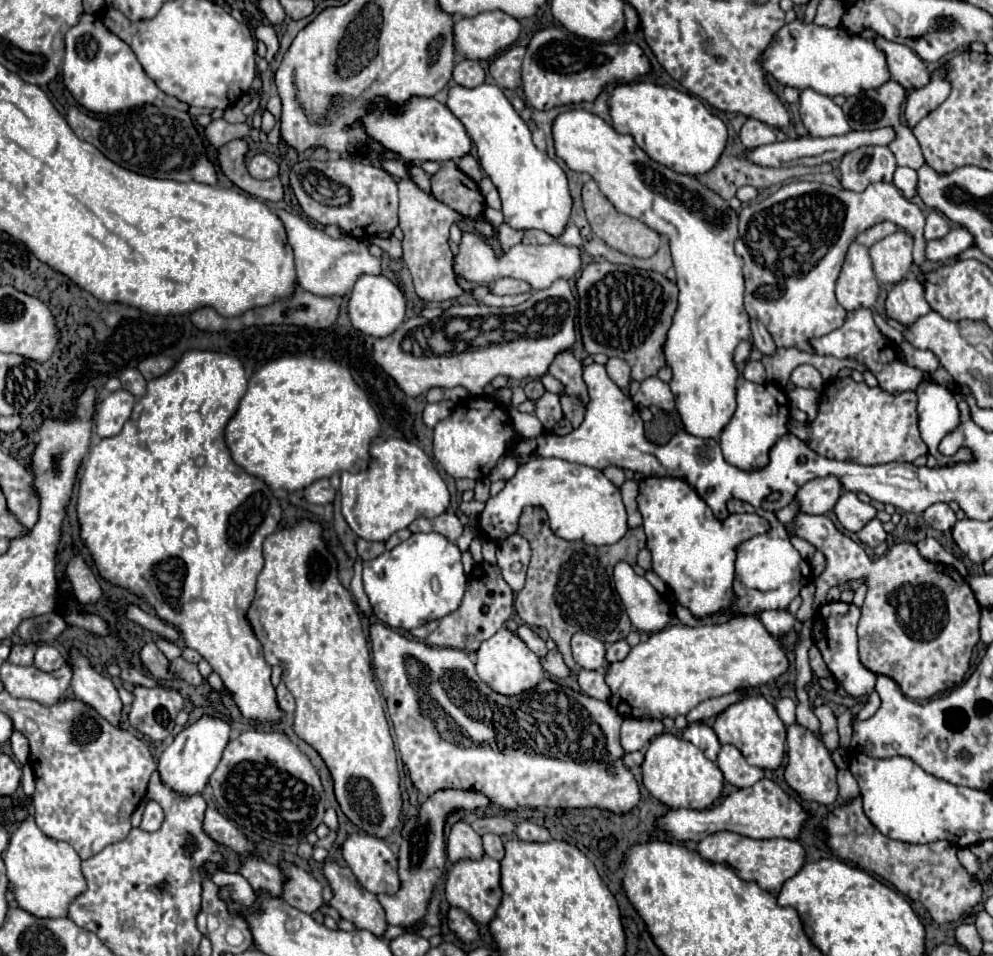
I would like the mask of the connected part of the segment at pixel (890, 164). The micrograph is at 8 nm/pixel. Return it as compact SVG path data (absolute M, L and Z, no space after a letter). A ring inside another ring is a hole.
M860 146L840 160L840 184L864 192L874 182L892 182L896 160L888 146Z

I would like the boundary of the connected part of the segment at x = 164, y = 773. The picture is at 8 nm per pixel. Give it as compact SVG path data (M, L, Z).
M202 716L198 722L186 726L176 738L174 742L162 752L160 760L158 760L158 774L162 778L162 782L176 794L188 798L194 794L200 794L212 772L216 770L216 764L222 758L222 752L228 744L228 736L230 736L230 726L224 720L212 718L212 716Z

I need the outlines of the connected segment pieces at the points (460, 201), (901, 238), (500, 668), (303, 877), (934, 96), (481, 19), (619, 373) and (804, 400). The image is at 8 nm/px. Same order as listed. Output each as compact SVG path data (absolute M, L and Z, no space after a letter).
M454 160L442 162L440 170L432 174L432 194L470 220L474 230L486 240L492 238L492 224L484 218L484 196L480 194L478 184L466 176Z
M898 230L870 248L870 258L874 264L874 274L882 284L900 282L912 268L912 246L914 238Z
M506 626L480 644L476 652L476 672L492 690L506 696L520 694L536 686L544 678L544 668L540 658L526 646L526 642L516 632L508 630Z
M284 864L284 874L288 876L288 882L284 884L282 898L290 906L298 908L300 912L306 912L306 914L316 912L322 906L320 882L312 874L308 874L292 864Z
M938 68L932 74L932 82L928 86L924 86L924 90L914 90L908 100L906 100L906 124L910 128L914 128L924 116L928 116L932 110L936 110L950 94L950 86L944 80L942 70Z
M484 12L454 24L454 48L468 60L488 60L508 48L520 34L520 24L504 12Z
M610 358L608 364L606 364L606 370L608 370L608 376L622 388L626 390L628 384L630 384L630 366L626 360L622 358Z
M792 388L786 390L792 406L804 410L808 414L808 422L812 418L816 418L816 410L818 410L818 392L814 390L804 390L804 388Z

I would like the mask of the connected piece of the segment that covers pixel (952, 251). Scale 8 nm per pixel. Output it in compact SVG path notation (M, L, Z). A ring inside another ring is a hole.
M954 228L944 238L926 242L926 260L930 260L930 262L954 260L956 256L960 256L972 244L974 242L972 242L972 236L968 234L968 230Z

